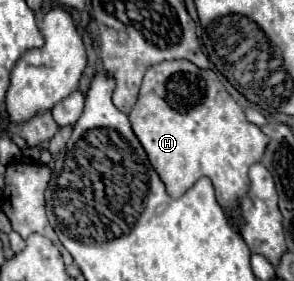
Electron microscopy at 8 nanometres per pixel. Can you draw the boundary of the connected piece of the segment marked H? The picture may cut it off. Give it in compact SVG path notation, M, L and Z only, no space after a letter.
M169 60L149 66L143 76L139 100L129 112L129 120L135 136L149 156L151 166L165 182L169 196L183 196L201 176L207 176L215 186L217 202L223 210L233 208L247 194L249 166L261 162L265 146L269 142L261 128L245 118L245 110L231 98L217 74L213 70L201 70L189 60Z

